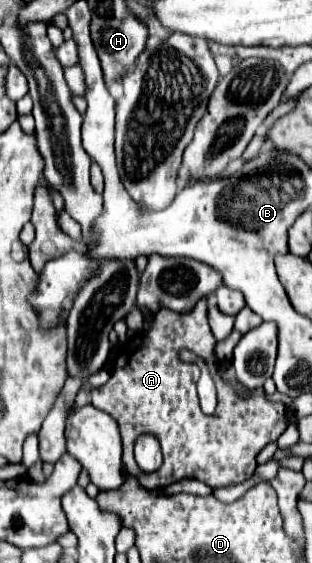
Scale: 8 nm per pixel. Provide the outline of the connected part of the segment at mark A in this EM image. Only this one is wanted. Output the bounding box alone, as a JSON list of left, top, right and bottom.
[92,299,288,489]

